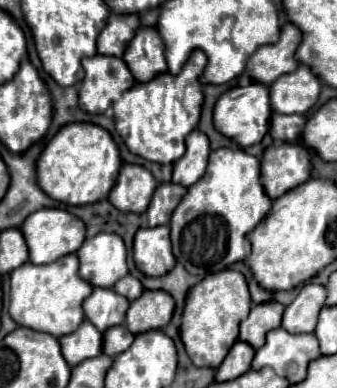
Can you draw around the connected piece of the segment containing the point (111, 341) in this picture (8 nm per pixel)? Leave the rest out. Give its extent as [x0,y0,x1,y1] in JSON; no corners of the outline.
[104,324,134,356]

